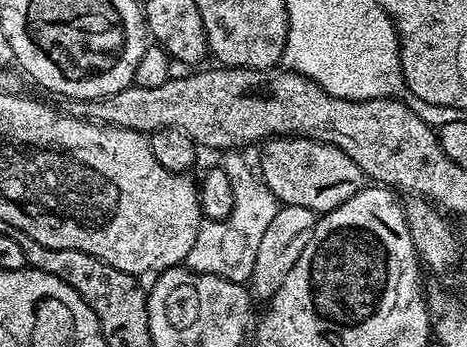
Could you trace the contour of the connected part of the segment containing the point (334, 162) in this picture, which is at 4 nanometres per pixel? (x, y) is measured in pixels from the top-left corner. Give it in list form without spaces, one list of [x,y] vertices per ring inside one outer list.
[[[285,136],[268,139],[262,148],[257,172],[280,205],[305,206],[316,214],[326,214],[364,187],[365,177],[357,162],[334,144],[320,144],[303,136]]]

